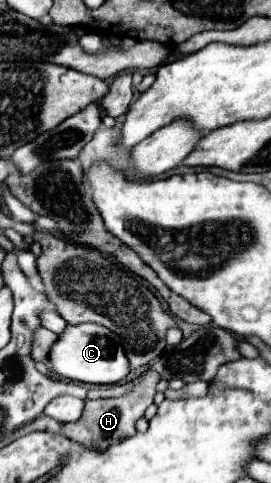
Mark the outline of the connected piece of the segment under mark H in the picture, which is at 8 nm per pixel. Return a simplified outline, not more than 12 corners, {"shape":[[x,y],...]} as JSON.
{"shape":[[159,375],[135,379],[117,399],[85,401],[83,417],[47,415],[31,431],[55,431],[89,449],[107,449],[135,433],[153,403]]}

